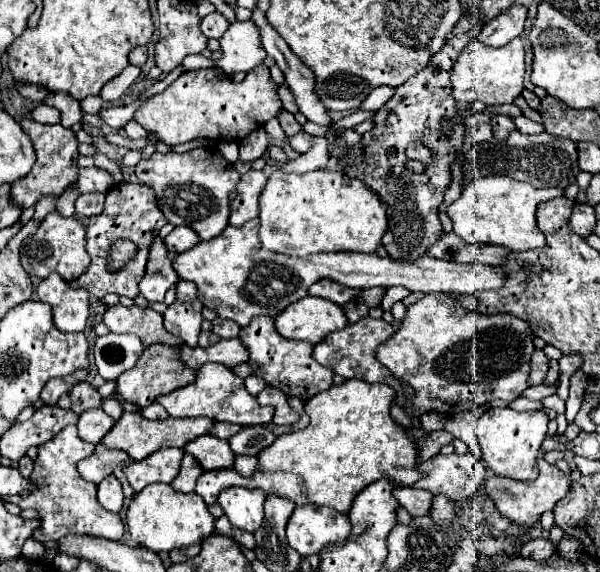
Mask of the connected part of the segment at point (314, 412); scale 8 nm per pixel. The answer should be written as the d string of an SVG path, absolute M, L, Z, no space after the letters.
M344 380L340 386L332 386L306 402L306 414L310 416L310 424L304 430L282 434L274 440L272 446L258 454L258 468L254 476L244 478L236 470L218 470L218 472L204 472L198 478L196 494L204 498L208 506L212 506L218 494L230 486L244 486L244 488L262 488L266 494L274 492L292 500L298 506L304 504L318 504L330 506L342 514L346 514L352 506L354 496L364 490L368 484L388 478L398 486L412 486L422 472L418 472L418 440L426 438L428 434L416 426L402 426L390 416L390 406L396 398L396 392L386 384L368 384L362 380Z

